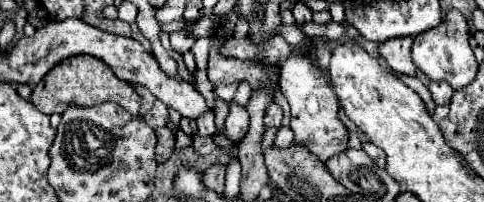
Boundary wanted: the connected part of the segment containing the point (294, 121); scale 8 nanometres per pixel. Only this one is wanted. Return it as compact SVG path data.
M293 49L293 55L281 67L279 89L291 105L291 125L289 127L295 133L295 143L307 145L309 151L315 153L321 161L327 161L329 157L347 149L347 131L345 131L343 123L337 119L337 111L339 111L337 95L327 85L325 75L317 69L317 65L313 65L309 55Z

